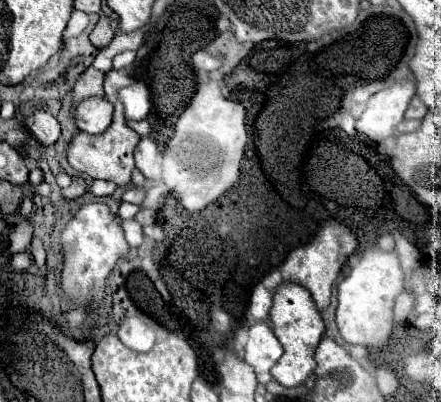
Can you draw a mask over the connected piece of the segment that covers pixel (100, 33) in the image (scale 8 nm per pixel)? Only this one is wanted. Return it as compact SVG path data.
M101 16L99 22L95 24L95 28L89 34L89 40L95 48L103 48L107 46L107 42L111 42L111 38L117 32L117 20L109 18L109 16Z

